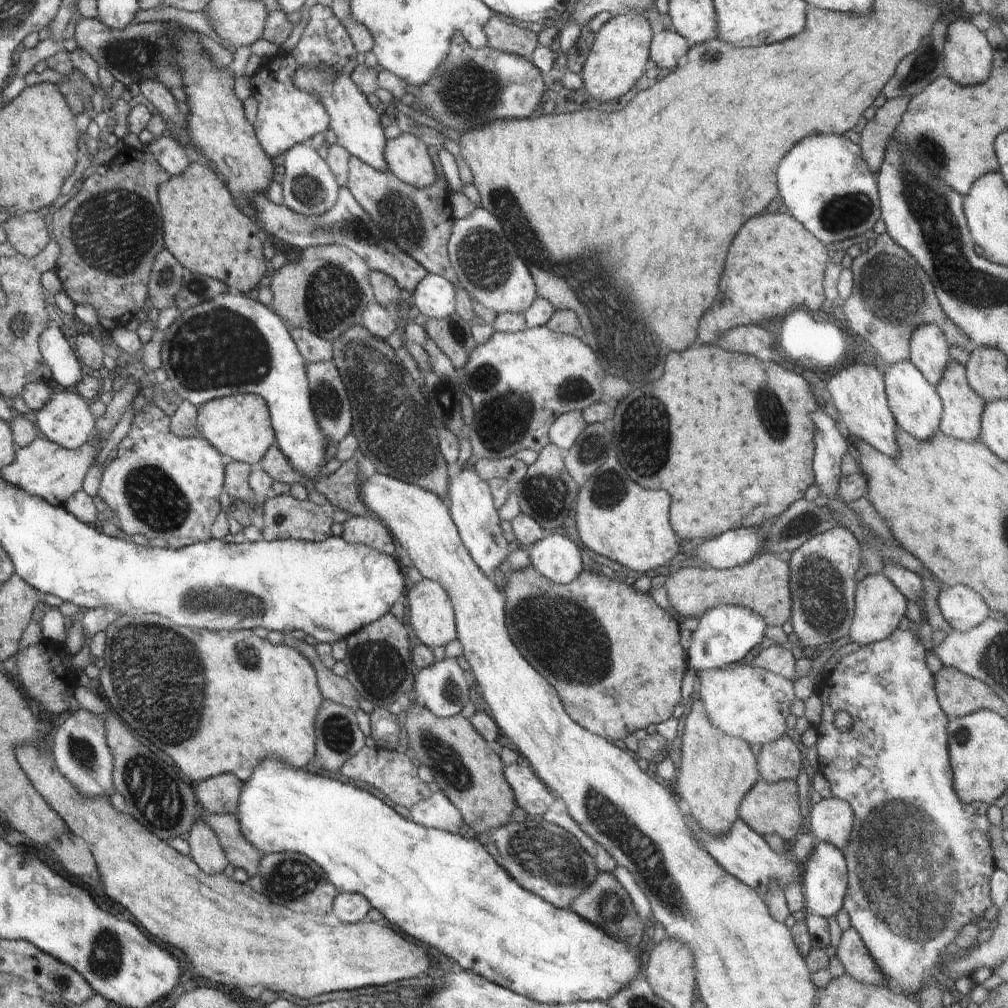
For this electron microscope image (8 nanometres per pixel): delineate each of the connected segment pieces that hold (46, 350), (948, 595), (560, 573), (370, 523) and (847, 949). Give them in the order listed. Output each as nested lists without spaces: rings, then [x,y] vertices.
[[[51,323],[40,337],[41,354],[51,367],[58,389],[74,388],[83,380],[79,359],[68,343],[68,339],[55,324]]]
[[[943,586],[937,601],[946,622],[958,631],[978,626],[991,612],[984,599],[969,586]]]
[[[546,534],[528,549],[531,566],[554,584],[567,585],[584,570],[580,549],[565,535]]]
[[[351,515],[343,522],[342,536],[351,543],[364,543],[386,554],[393,555],[394,544],[390,531],[375,515]]]
[[[850,926],[842,933],[837,946],[837,958],[852,978],[871,985],[889,986],[854,927]]]

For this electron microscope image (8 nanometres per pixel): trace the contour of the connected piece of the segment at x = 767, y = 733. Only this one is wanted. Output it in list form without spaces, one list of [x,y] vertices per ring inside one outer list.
[[[749,665],[737,668],[702,669],[698,673],[700,695],[713,725],[727,735],[742,737],[749,744],[765,745],[789,733],[786,717],[797,699],[793,682],[782,675]]]

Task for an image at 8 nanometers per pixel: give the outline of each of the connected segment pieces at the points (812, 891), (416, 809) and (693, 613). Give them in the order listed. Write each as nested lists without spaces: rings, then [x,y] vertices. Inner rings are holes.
[[[820,841],[801,871],[804,875],[805,912],[819,914],[825,919],[836,915],[843,908],[848,890],[847,864],[842,851],[832,843]]]
[[[442,791],[432,793],[429,799],[414,805],[411,809],[412,821],[422,826],[459,834],[465,822],[460,811],[444,796]]]
[[[772,552],[756,557],[748,564],[717,569],[691,563],[667,576],[666,594],[674,610],[683,620],[703,616],[718,605],[732,605],[758,611],[767,626],[780,626],[791,615],[790,565]]]

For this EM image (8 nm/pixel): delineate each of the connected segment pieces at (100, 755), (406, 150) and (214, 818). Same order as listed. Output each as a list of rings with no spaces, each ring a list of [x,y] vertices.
[[[78,709],[64,720],[52,740],[52,754],[57,769],[85,795],[106,797],[113,786],[113,756],[107,745],[105,716]]]
[[[401,132],[395,139],[387,140],[387,168],[409,185],[428,186],[437,177],[428,149],[415,135]]]
[[[206,810],[201,818],[216,833],[228,862],[243,868],[249,877],[258,879],[259,863],[266,853],[248,842],[241,831],[239,818],[235,814],[217,815]]]

